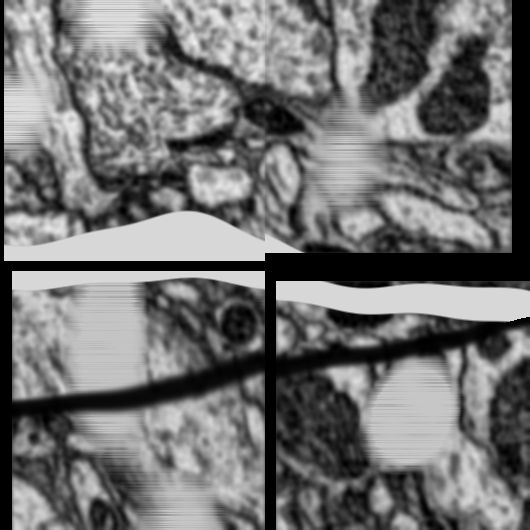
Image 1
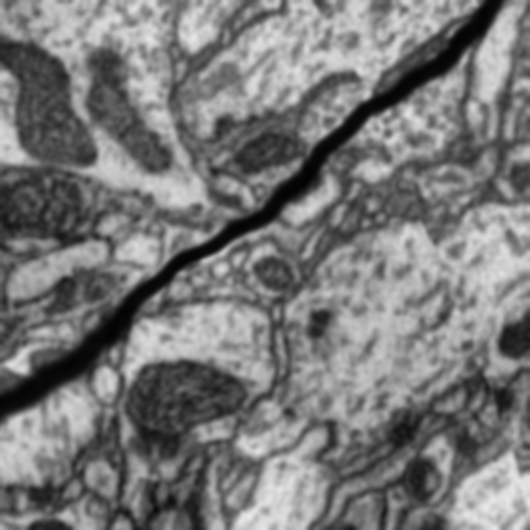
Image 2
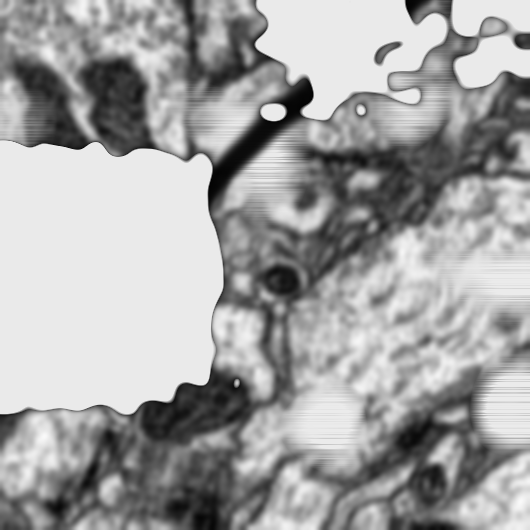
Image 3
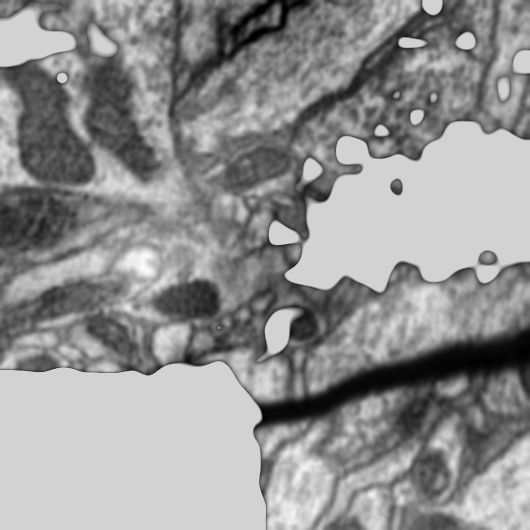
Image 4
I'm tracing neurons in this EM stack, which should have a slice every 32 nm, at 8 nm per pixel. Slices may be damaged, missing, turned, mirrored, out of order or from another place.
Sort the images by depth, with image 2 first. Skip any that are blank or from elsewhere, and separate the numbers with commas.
2, 4, 3, 1

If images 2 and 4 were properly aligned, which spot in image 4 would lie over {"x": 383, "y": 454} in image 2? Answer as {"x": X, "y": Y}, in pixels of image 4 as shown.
{"x": 388, "y": 446}

